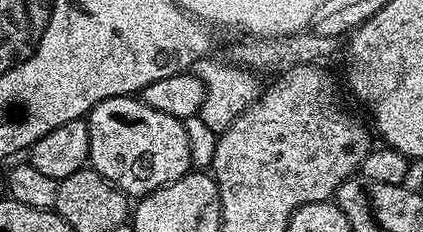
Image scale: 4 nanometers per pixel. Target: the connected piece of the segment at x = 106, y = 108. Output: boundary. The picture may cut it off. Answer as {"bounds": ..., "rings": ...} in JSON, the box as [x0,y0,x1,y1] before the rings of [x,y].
{"bounds":[85,97,192,196],"rings":[[[142,97],[101,100],[85,121],[89,128],[90,169],[105,176],[105,180],[128,196],[142,196],[168,186],[192,169],[184,119],[165,116],[165,112],[149,108]]]}

